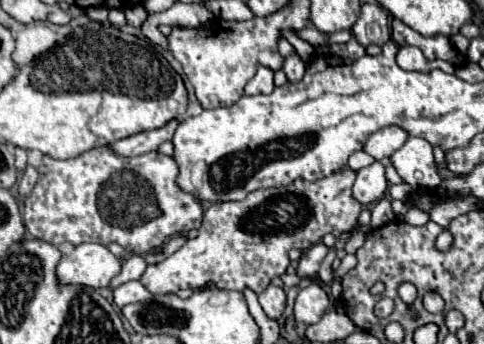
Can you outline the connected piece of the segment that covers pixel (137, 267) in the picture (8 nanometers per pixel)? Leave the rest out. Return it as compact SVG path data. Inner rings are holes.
M130 255L128 259L124 259L120 275L116 275L116 277L110 281L110 289L116 289L116 287L120 287L120 285L126 283L126 281L140 279L140 277L144 275L144 271L146 271L146 261L144 261L144 257L140 257L140 255Z

